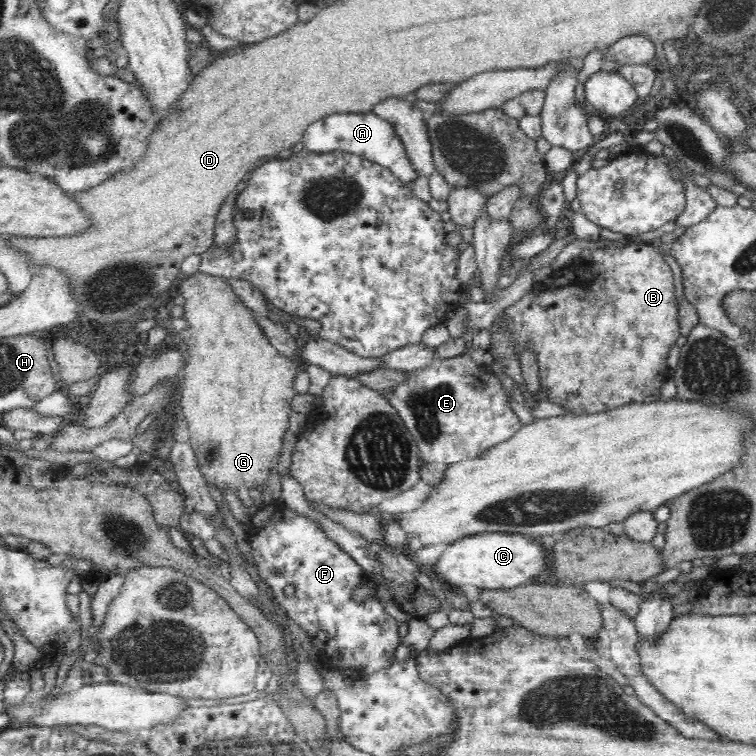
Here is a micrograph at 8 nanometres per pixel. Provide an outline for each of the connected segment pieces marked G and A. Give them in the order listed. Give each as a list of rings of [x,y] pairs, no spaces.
[[[198,270],[182,281],[179,291],[185,299],[181,318],[188,323],[182,335],[186,361],[179,403],[190,431],[188,443],[196,455],[199,469],[207,481],[212,482],[216,492],[224,492],[224,496],[261,492],[260,488],[272,484],[272,472],[280,468],[282,438],[288,430],[290,404],[296,395],[294,380],[300,366],[273,347],[260,326],[260,317],[244,305],[226,279]]]
[[[371,112],[366,113],[338,113],[313,123],[301,140],[304,151],[309,152],[348,152],[375,162],[379,166],[388,168],[394,176],[403,183],[416,180],[417,173],[408,153],[405,152],[403,141],[396,135],[395,129],[386,120]]]

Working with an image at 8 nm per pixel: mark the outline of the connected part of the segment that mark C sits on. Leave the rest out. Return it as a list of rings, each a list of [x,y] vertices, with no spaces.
[[[493,532],[465,536],[450,543],[428,572],[437,586],[445,583],[452,591],[464,587],[483,591],[508,590],[526,585],[526,582],[544,574],[544,568],[546,552],[534,542],[534,538],[526,538],[520,533]]]

